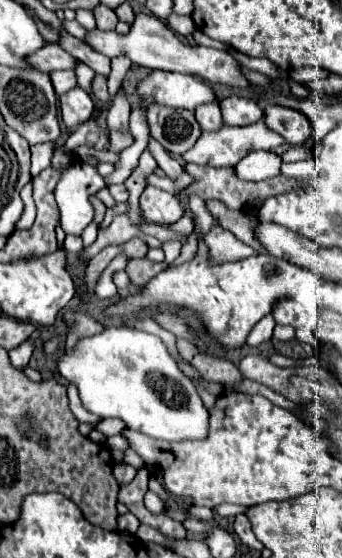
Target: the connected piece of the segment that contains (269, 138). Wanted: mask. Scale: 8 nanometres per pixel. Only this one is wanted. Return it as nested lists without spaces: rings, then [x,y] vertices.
[[[259,120],[259,122],[251,124],[251,126],[239,126],[239,128],[223,126],[217,132],[201,132],[195,146],[183,154],[183,160],[185,162],[195,162],[195,164],[205,164],[205,166],[215,166],[215,168],[235,166],[251,150],[261,150],[261,148],[271,150],[271,148],[277,148],[277,146],[283,146],[283,144],[287,144],[287,140],[281,138],[279,134],[275,134],[273,130],[269,130],[265,126],[265,122]]]

